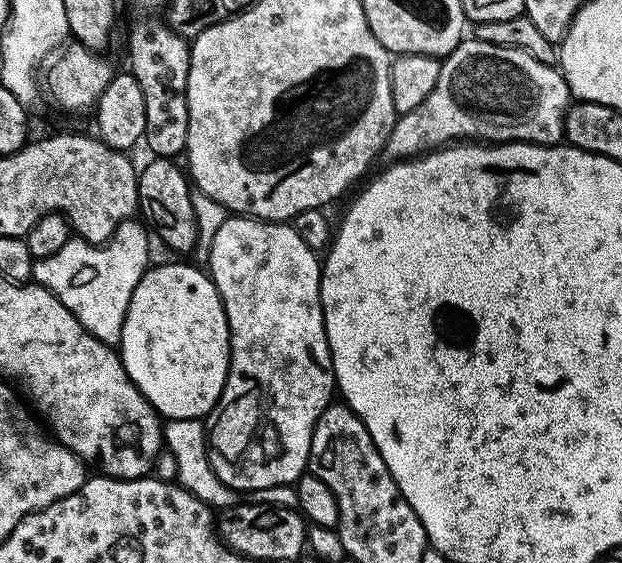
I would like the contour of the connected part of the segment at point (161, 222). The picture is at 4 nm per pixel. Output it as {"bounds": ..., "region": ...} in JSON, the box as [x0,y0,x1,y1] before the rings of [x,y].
{"bounds":[139,157,199,255],"region":[[[155,157],[151,159],[151,162],[144,169],[142,166],[139,173],[139,209],[141,213],[144,213],[142,216],[145,218],[150,232],[156,238],[159,236],[175,252],[175,255],[183,255],[179,253],[187,253],[191,248],[194,250],[198,246],[199,228],[197,227],[197,219],[193,211],[193,199],[191,198],[193,192],[192,182],[189,180],[188,174],[180,166],[179,170],[175,164],[174,160],[165,157]]]}

